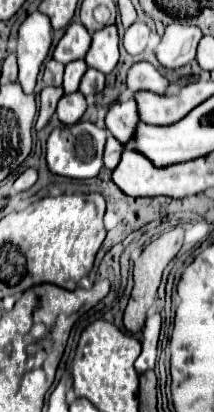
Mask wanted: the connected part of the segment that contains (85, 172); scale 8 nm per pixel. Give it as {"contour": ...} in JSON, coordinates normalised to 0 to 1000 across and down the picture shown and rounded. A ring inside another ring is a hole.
{"contour":[[[364,296],[346,306],[271,306],[243,316],[224,350],[215,350],[215,388],[252,422],[308,427],[308,432],[439,432],[477,413],[477,374],[495,350],[505,316],[458,311],[430,296]]]}

